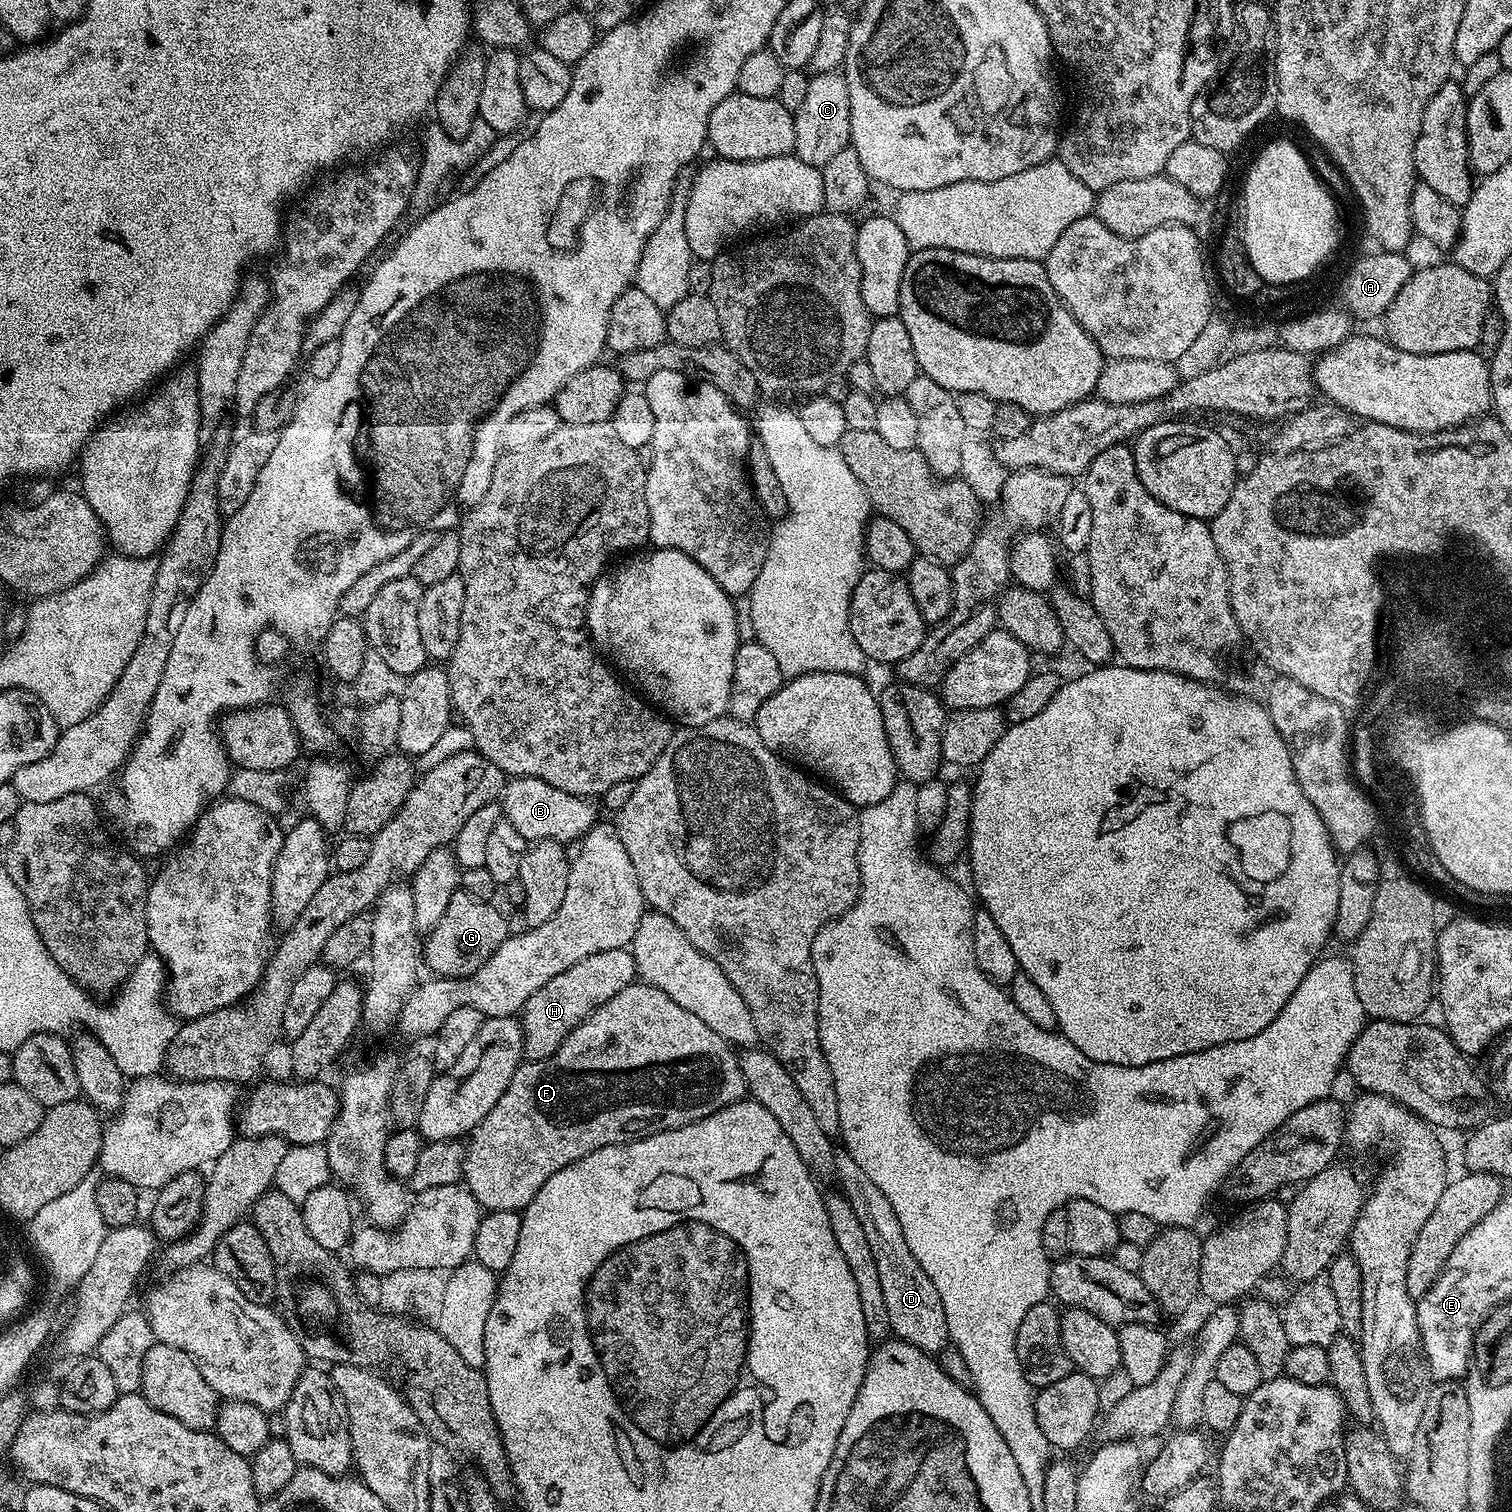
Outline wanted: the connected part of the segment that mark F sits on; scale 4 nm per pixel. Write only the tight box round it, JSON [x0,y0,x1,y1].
[462,982,746,1212]

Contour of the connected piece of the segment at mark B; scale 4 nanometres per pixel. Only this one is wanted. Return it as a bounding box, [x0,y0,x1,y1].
[500,776,598,844]

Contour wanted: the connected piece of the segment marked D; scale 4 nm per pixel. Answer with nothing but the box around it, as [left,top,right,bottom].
[835,1150,948,1355]

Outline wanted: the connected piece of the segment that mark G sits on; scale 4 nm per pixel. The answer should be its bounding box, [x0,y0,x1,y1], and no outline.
[422,890,510,980]

